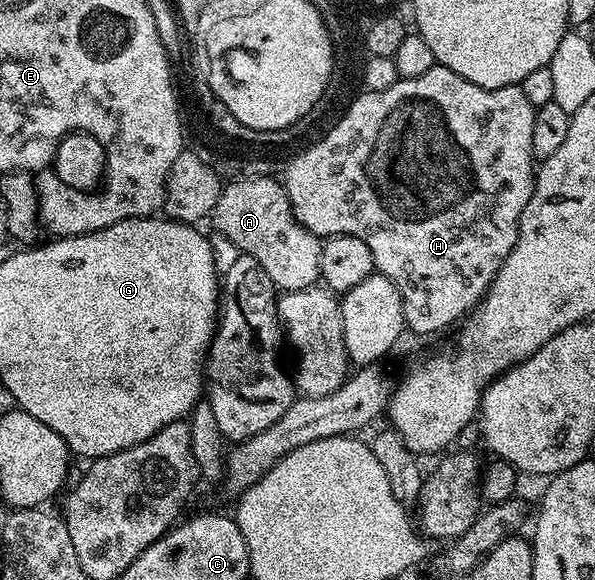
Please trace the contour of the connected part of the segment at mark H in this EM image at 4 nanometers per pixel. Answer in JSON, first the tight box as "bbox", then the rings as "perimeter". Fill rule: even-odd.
{"bbox":[290,63,536,333],"perimeter":[[[437,63],[432,71],[424,71],[424,75],[416,75],[416,79],[400,79],[388,87],[388,91],[375,93],[359,92],[359,97],[346,109],[346,114],[327,131],[319,136],[322,144],[322,169],[304,169],[290,175],[290,194],[294,197],[293,208],[296,219],[320,239],[335,237],[343,233],[356,239],[364,239],[368,243],[368,251],[372,251],[372,259],[377,272],[384,274],[398,288],[402,296],[406,329],[414,333],[438,333],[449,325],[455,325],[469,314],[470,310],[486,296],[495,275],[502,264],[508,259],[512,247],[518,238],[518,221],[522,217],[524,207],[528,207],[528,199],[532,199],[534,179],[536,176],[536,158],[532,151],[532,123],[534,122],[535,106],[528,103],[521,85],[509,85],[499,89],[476,87],[476,83],[468,83],[456,71]],[[398,97],[398,131],[382,131],[382,117],[388,107]],[[378,131],[378,143],[382,147],[370,147],[374,135]]]}

